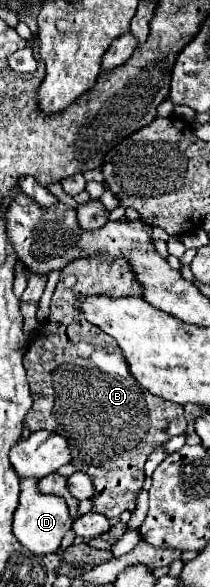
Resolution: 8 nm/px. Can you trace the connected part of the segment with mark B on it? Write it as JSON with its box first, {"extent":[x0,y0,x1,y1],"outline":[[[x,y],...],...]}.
{"extent":[23,254,187,518],"outline":[[[97,254],[97,258],[79,258],[77,262],[71,262],[67,268],[63,268],[51,298],[49,318],[43,322],[37,338],[29,344],[23,358],[33,396],[33,408],[27,412],[25,424],[29,430],[65,434],[71,450],[71,464],[77,470],[89,474],[93,480],[95,494],[91,498],[91,512],[103,514],[105,518],[115,518],[123,510],[135,508],[135,496],[143,488],[143,464],[149,452],[161,444],[163,438],[183,434],[187,420],[181,404],[151,396],[149,390],[145,390],[127,368],[123,368],[125,358],[113,338],[109,338],[103,330],[97,330],[97,326],[89,326],[89,322],[85,322],[77,306],[81,306],[81,298],[91,294],[107,294],[113,298],[141,296],[141,284],[133,278],[133,270],[129,270],[125,258],[109,258],[109,254]]]}

